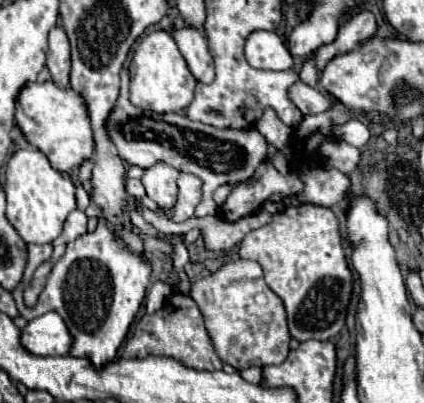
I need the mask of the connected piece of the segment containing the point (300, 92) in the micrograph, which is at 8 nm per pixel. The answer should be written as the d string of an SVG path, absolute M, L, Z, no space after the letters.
M297 81L291 89L289 89L289 99L295 103L295 107L303 113L303 115L309 115L309 113L321 113L325 109L329 109L331 101L319 91L319 89L313 89L301 81Z

